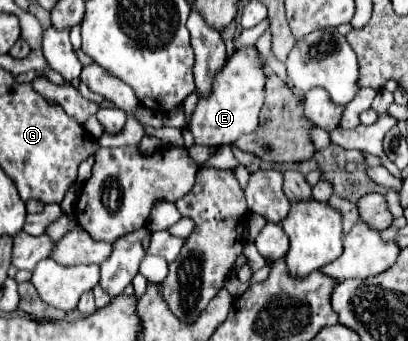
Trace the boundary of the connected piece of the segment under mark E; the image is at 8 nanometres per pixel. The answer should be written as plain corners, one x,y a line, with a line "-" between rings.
255,48
237,50
225,64
223,72
215,78
215,92
207,100
199,100
193,112
189,130
197,144
223,146
233,144
237,138
251,134
257,128
259,110
263,106
263,84
265,74

